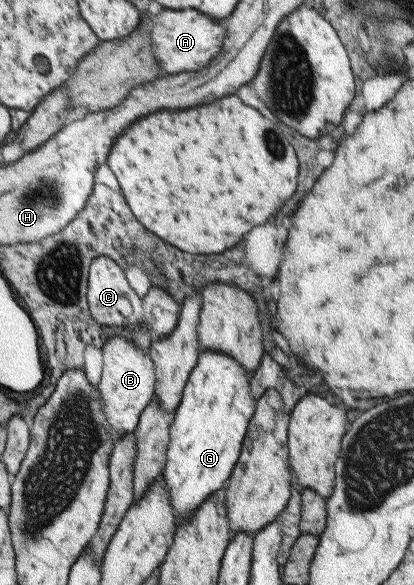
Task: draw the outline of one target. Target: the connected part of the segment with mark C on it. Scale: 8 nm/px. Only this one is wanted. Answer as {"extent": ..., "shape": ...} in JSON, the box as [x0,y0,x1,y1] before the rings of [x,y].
{"extent":[85,256,181,339],"shape":[[[99,256],[89,265],[88,290],[85,297],[88,301],[88,312],[98,324],[115,326],[118,329],[121,326],[133,327],[142,324],[148,327],[148,336],[156,339],[172,332],[171,329],[178,323],[181,305],[173,301],[165,290],[152,287],[140,300],[129,288],[123,268],[117,266],[115,261],[109,257]]]}

